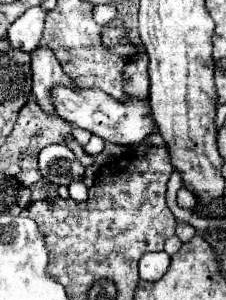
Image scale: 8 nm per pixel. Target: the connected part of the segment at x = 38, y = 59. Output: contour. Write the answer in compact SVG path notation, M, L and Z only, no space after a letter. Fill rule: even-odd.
M38 46L32 54L32 78L34 78L34 96L38 100L38 104L42 106L44 112L48 114L56 114L54 112L54 106L50 102L50 90L56 86L56 84L62 84L62 86L68 86L68 88L74 88L74 82L64 74L60 62L56 60L56 56L52 54L52 50L48 50L46 46Z

